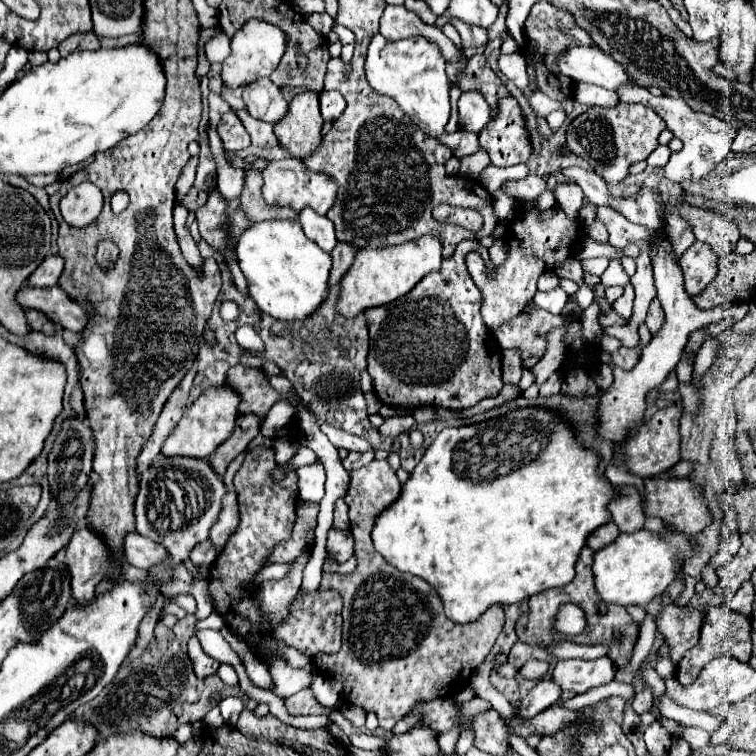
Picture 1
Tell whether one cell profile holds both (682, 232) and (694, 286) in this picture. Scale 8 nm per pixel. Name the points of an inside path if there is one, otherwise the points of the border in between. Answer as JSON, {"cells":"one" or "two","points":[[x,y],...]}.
{"cells":"two","points":[[679,258],[681,258],[681,256],[684,254],[684,251],[686,251],[686,249],[689,249],[694,244],[694,241],[697,240]]}

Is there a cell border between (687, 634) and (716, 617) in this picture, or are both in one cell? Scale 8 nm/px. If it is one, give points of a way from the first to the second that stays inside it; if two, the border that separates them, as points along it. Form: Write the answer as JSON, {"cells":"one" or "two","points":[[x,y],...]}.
{"cells":"two","points":[[677,667],[686,651],[689,651],[694,645],[698,644],[704,612]]}

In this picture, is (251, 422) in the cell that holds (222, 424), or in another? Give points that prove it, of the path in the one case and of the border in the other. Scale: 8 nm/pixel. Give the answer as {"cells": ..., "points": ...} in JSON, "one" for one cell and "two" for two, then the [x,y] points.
{"cells":"two","points":[[209,458],[222,443],[226,442],[226,439],[230,438],[230,435],[234,432],[236,421],[238,421],[238,417],[241,417],[241,414]]}

